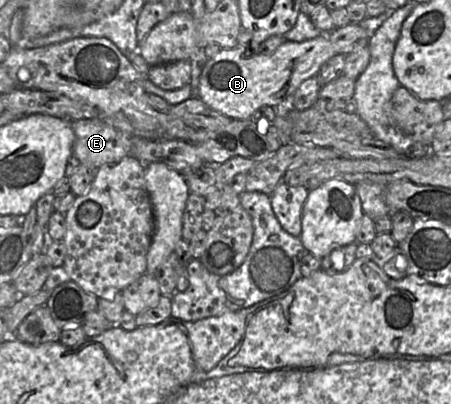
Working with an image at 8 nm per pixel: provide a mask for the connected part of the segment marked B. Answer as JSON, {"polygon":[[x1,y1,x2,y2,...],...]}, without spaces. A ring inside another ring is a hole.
{"polygon":[[329,34,303,42,285,41,272,54,252,53,244,47,222,48,215,56,208,59,200,75,195,96,212,110,232,119,250,119,251,115,264,106,276,107,292,96,300,84,306,79,316,76,322,65,336,55,329,40]]}

